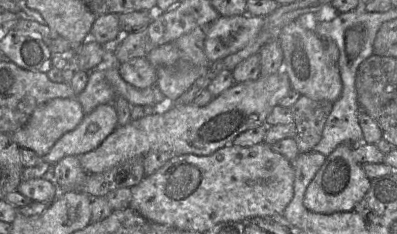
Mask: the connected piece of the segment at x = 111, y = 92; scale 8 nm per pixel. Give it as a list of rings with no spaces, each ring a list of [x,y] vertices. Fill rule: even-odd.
[[[105,64],[89,72],[85,89],[76,97],[86,115],[100,104],[112,104],[119,95],[131,105],[156,105],[153,88],[137,88],[124,81],[119,74],[118,64]]]

